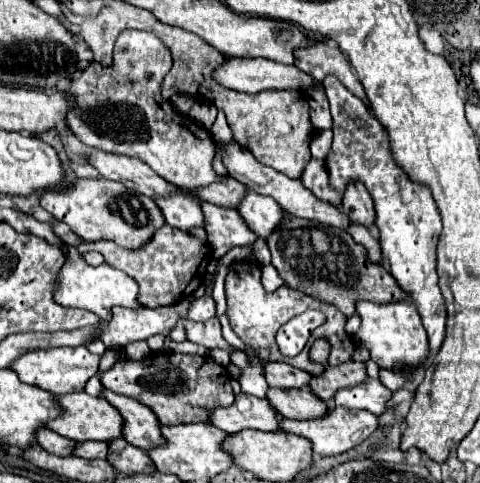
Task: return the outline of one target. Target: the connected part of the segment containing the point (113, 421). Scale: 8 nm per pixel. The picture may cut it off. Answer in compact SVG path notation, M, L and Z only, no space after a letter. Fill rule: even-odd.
M74 392L74 394L58 396L58 402L60 402L60 406L64 410L62 410L62 414L56 420L46 424L46 428L54 430L54 432L58 432L58 434L62 434L66 438L78 440L78 442L84 442L84 440L104 440L104 442L110 442L110 440L122 438L124 418L104 398L94 398L94 396L88 396L86 392Z

